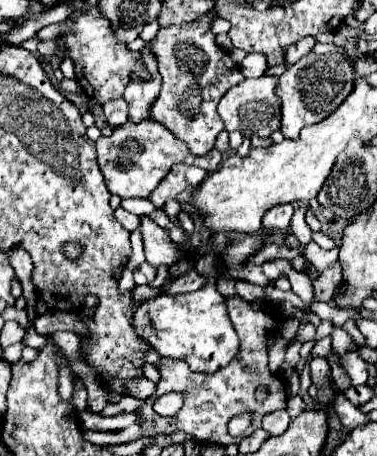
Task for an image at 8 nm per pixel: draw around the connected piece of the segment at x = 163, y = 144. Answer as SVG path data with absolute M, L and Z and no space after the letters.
M156 120L148 122L126 122L124 126L116 128L112 136L100 136L96 140L96 150L98 150L98 166L104 174L106 186L110 194L118 194L122 200L124 198L148 198L148 194L160 184L160 180L170 172L174 164L188 164L188 166L198 166L206 172L214 172L222 160L222 152L212 148L204 156L194 156L188 146L176 138L166 126L162 126Z

